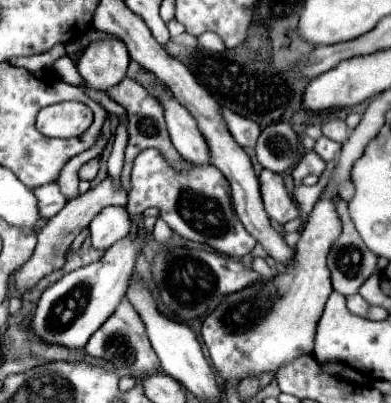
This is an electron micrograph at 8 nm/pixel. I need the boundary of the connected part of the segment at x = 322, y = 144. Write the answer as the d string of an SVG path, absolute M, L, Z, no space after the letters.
M321 136L317 142L315 142L315 148L313 148L325 162L329 162L329 160L333 160L335 156L337 156L337 152L341 150L341 144L339 142L333 142L333 140L329 140L329 138L325 138L325 136Z

